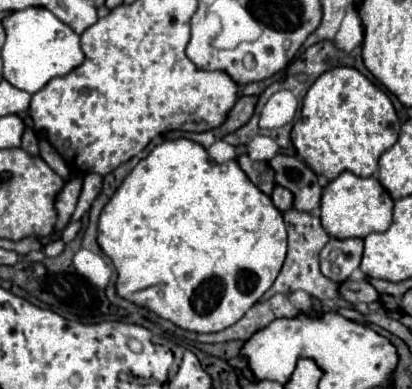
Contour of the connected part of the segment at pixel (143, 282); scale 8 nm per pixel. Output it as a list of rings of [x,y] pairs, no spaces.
[[[178,138],[178,140],[166,140],[164,144],[156,146],[124,178],[124,182],[120,184],[120,188],[114,192],[112,200],[104,206],[104,212],[100,214],[98,244],[104,250],[104,254],[114,262],[114,266],[118,270],[116,290],[118,290],[118,294],[122,298],[156,312],[164,320],[170,320],[170,322],[174,322],[176,326],[180,326],[184,330],[196,333],[216,333],[228,328],[228,326],[232,326],[236,320],[240,320],[246,314],[246,310],[252,304],[256,304],[260,300],[260,296],[274,284],[274,280],[276,280],[276,276],[278,276],[278,272],[282,268],[284,256],[286,256],[286,226],[284,226],[284,220],[282,220],[282,212],[278,212],[274,208],[270,196],[260,192],[248,180],[248,176],[242,172],[242,168],[238,166],[236,160],[232,160],[230,168],[226,172],[222,172],[218,162],[208,158],[208,152],[206,152],[204,146],[200,146],[200,144],[196,144],[196,142],[188,140],[188,138]]]

